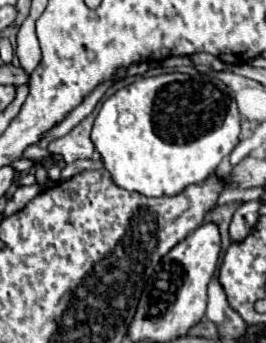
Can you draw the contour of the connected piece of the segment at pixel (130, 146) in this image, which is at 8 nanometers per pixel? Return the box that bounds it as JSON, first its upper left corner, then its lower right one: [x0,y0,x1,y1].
[91,72,239,196]

